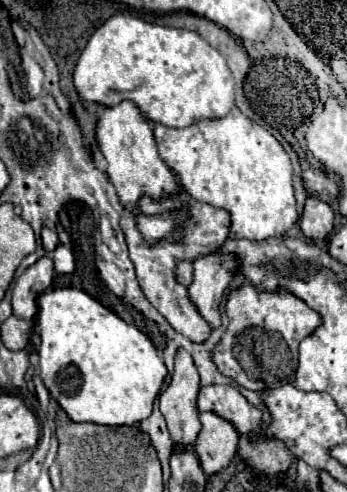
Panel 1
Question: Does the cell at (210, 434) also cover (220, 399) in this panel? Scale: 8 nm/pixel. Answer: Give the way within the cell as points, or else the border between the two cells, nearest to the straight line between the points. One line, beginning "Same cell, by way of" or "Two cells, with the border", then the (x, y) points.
Two cells, with the border (201, 413), (216, 412), (218, 416), (232, 422), (241, 435)

